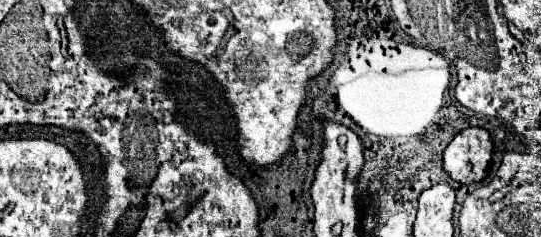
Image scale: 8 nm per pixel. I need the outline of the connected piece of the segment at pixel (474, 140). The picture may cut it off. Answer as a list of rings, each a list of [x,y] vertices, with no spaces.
[[[466,128],[454,136],[444,150],[444,172],[458,184],[480,182],[488,174],[492,140],[484,128]]]

